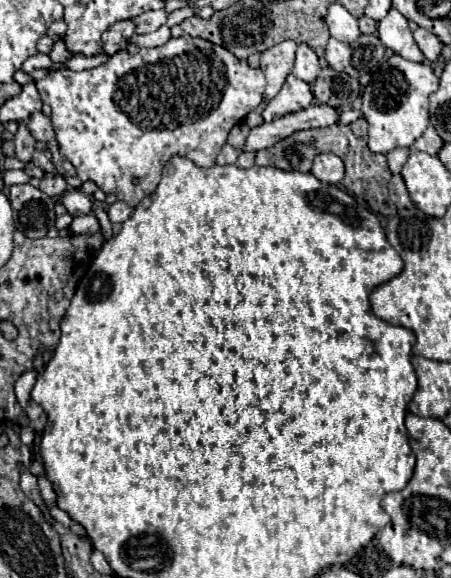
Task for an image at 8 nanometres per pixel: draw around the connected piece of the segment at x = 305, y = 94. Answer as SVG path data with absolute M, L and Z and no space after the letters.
M288 76L282 90L274 96L274 100L264 108L262 116L266 122L274 120L274 118L280 118L288 112L296 112L300 108L306 108L314 102L314 96L312 96L312 88L310 84L306 84L304 80L298 80L296 76Z

